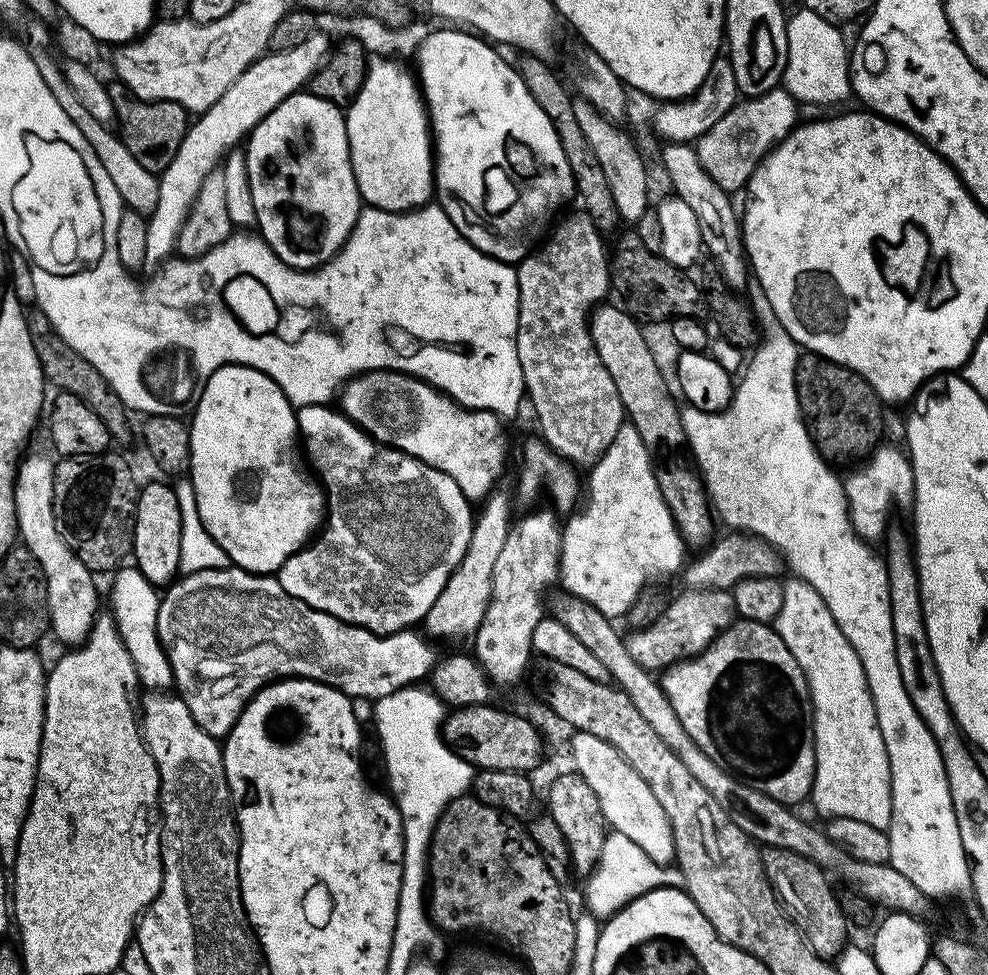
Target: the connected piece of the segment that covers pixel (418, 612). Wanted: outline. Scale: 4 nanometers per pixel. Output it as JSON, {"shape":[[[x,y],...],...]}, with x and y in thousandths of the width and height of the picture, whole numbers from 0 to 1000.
{"shape":[[[338,427],[338,433],[332,431],[332,445],[314,443],[314,447],[306,448],[307,463],[312,466],[314,476],[316,471],[315,479],[330,506],[330,536],[319,551],[320,558],[306,562],[283,582],[281,594],[289,609],[310,617],[318,626],[360,640],[383,652],[392,652],[424,641],[442,608],[468,576],[477,554],[479,518],[455,486],[438,479],[425,480],[425,476],[417,476],[417,472],[409,472],[409,468],[393,468],[393,464],[377,459],[356,435],[342,431],[344,427]]]}

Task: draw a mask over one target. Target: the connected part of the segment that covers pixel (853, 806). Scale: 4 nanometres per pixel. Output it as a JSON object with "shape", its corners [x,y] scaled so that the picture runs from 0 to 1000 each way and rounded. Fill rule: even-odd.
{"shape":[[[802,593],[799,596],[794,599],[791,626],[785,632],[783,643],[791,658],[796,658],[800,671],[804,671],[808,683],[818,697],[822,719],[822,745],[828,764],[821,824],[826,824],[827,831],[835,833],[835,838],[864,840],[865,843],[879,844],[885,849],[898,850],[903,844],[901,782],[897,777],[897,761],[893,761],[893,753],[889,749],[889,736],[885,720],[881,716],[872,679],[856,658],[856,650],[852,650],[829,609],[814,595]]]}

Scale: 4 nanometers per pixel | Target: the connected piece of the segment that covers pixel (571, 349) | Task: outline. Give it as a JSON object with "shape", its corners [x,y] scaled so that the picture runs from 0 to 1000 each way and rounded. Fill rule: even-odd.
{"shape":[[[594,219],[586,221],[573,223],[567,231],[564,229],[549,253],[526,268],[522,275],[526,303],[522,354],[532,406],[536,414],[538,410],[543,431],[547,434],[546,446],[568,472],[579,478],[588,476],[595,482],[605,475],[617,453],[621,453],[634,428],[630,408],[626,408],[626,396],[621,396],[621,388],[617,388],[613,375],[609,375],[597,339],[597,317],[606,313],[617,299],[617,258],[611,255],[612,243],[603,229]]]}

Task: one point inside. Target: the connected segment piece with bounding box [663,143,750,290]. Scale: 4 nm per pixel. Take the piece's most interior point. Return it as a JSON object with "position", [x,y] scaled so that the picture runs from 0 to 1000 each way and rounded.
{"position":[730,233]}

